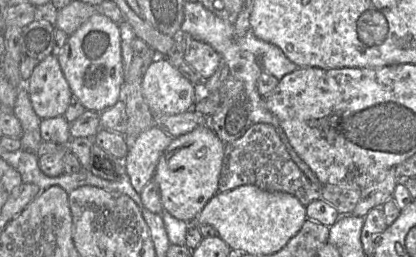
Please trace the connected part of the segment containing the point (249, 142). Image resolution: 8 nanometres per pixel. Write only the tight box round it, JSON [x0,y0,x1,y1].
[218,124,321,205]

